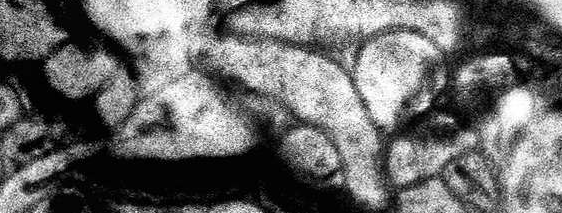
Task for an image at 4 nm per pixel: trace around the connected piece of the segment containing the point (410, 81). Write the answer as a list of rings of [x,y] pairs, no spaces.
[[[407,28],[380,32],[368,37],[351,66],[352,80],[361,95],[369,115],[384,134],[396,133],[403,120],[399,117],[411,94],[429,77],[425,68],[429,66],[429,48],[425,46],[425,35]]]

